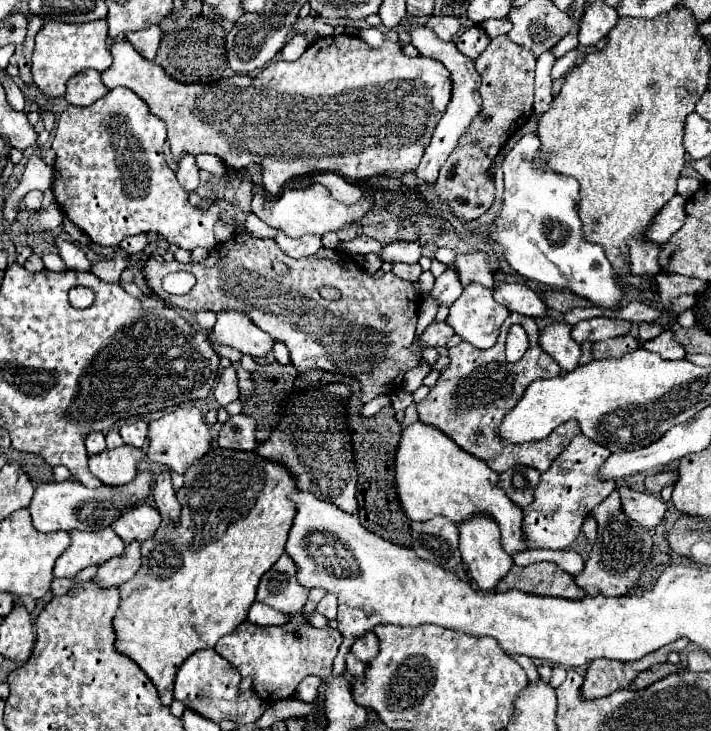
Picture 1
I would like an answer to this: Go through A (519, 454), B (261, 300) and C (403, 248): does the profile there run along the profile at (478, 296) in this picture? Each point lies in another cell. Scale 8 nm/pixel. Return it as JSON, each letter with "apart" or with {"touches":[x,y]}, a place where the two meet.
{"A":{"touches":[494,342]},"B":{"touches":[451,326]},"C":"apart"}

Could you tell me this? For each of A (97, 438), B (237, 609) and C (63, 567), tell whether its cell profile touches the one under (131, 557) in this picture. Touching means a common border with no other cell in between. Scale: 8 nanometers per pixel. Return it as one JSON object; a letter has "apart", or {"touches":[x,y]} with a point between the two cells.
{"A":"apart","B":{"touches":[138,568]},"C":{"touches":[115,555]}}

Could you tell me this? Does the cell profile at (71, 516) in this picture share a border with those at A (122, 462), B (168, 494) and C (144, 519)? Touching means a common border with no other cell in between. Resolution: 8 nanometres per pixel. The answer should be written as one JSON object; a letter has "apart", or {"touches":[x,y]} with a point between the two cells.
{"A":{"touches":[125,483]},"B":{"touches":[153,483]},"C":{"touches":[124,508]}}

